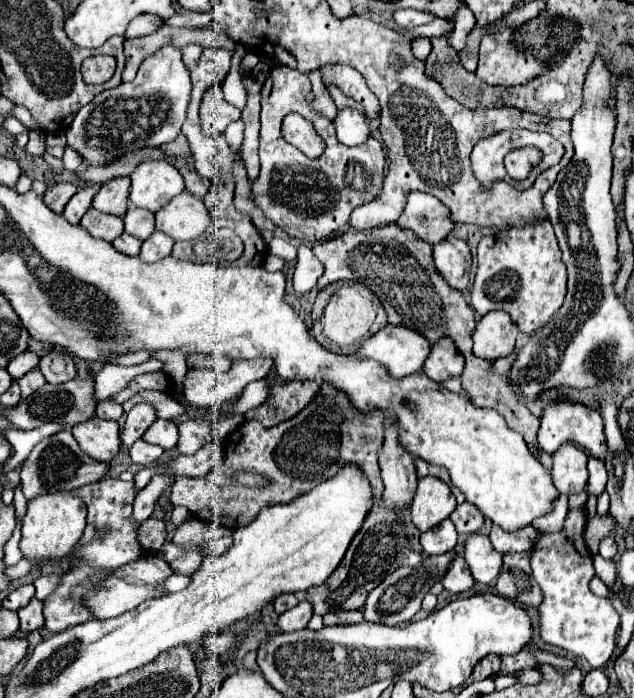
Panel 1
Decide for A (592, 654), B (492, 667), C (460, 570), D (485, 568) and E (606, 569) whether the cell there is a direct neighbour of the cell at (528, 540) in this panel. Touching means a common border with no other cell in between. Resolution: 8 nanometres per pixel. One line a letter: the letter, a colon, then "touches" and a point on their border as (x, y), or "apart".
A: touches (535, 542)
B: apart
C: apart
D: touches (494, 546)
E: apart

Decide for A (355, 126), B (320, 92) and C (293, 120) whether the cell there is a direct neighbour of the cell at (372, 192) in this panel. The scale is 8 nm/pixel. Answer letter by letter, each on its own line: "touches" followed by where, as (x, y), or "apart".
A: touches (343, 143)
B: touches (320, 113)
C: touches (295, 145)

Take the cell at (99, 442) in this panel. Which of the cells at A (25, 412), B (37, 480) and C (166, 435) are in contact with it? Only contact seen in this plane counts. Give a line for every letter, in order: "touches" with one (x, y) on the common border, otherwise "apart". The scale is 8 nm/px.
A: touches (83, 421)
B: touches (83, 451)
C: apart

